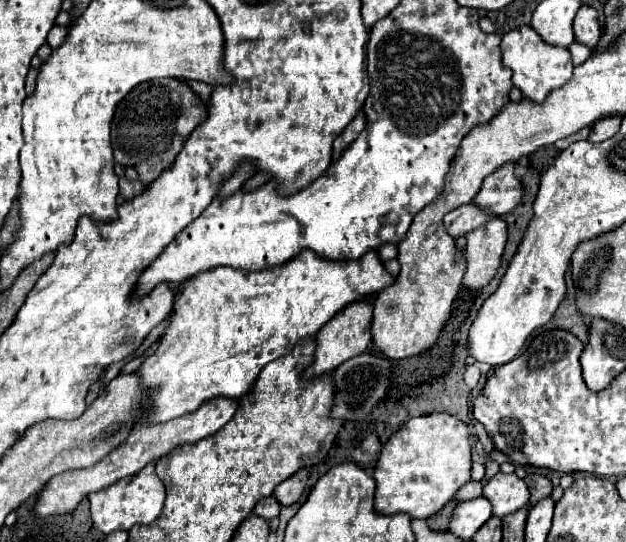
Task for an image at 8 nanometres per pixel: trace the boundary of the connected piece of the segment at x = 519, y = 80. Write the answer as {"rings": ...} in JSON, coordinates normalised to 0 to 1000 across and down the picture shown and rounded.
{"rings":[[[845,46],[813,57],[800,76],[800,94],[804,94],[804,120],[810,120],[819,131],[816,142],[819,157],[835,172],[839,183],[855,190],[864,190],[883,164],[899,161],[915,135],[909,90],[871,83],[871,76],[864,76],[861,65]]]}

